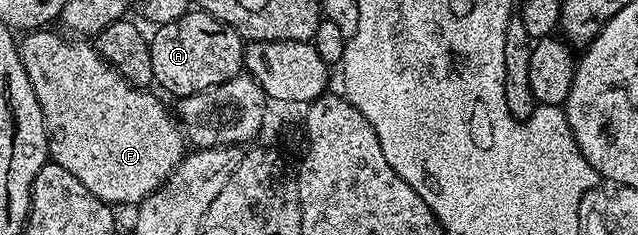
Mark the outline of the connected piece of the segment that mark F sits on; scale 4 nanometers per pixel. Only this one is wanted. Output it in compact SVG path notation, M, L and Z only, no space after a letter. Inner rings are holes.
M46 27L30 31L20 41L24 71L28 71L40 111L44 111L46 134L50 140L49 160L64 167L64 171L72 171L72 175L76 175L76 179L80 179L80 183L92 191L92 195L111 207L141 205L144 198L154 194L170 178L174 168L188 152L188 142L177 116L171 110L170 113L166 110L160 98L146 93L150 91L130 84L109 61L98 54L93 44L85 45L82 42L85 40L71 39L61 32L50 31Z

